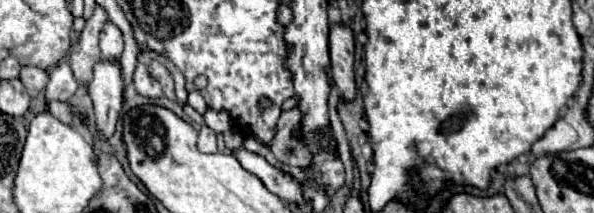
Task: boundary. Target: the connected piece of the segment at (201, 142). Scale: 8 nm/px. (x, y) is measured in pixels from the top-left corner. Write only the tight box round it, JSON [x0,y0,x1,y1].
[197,126,217,154]

